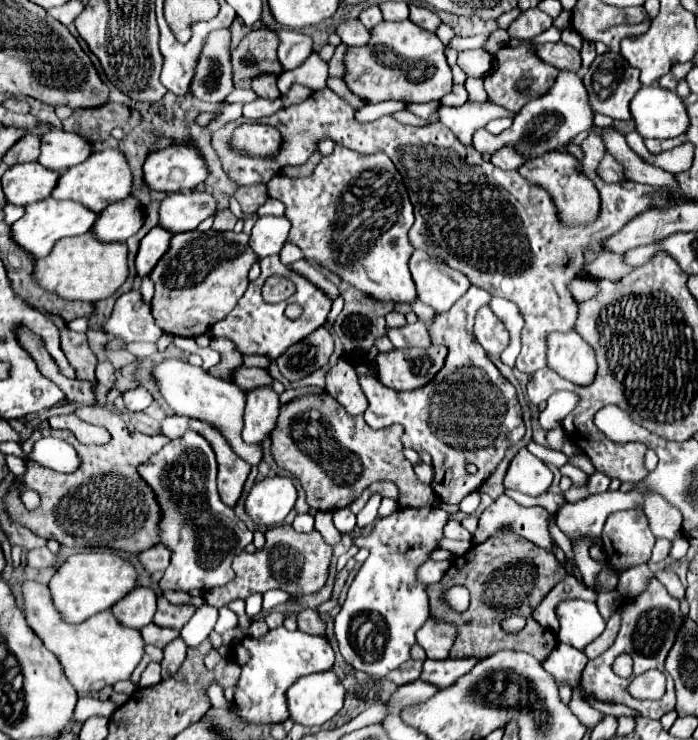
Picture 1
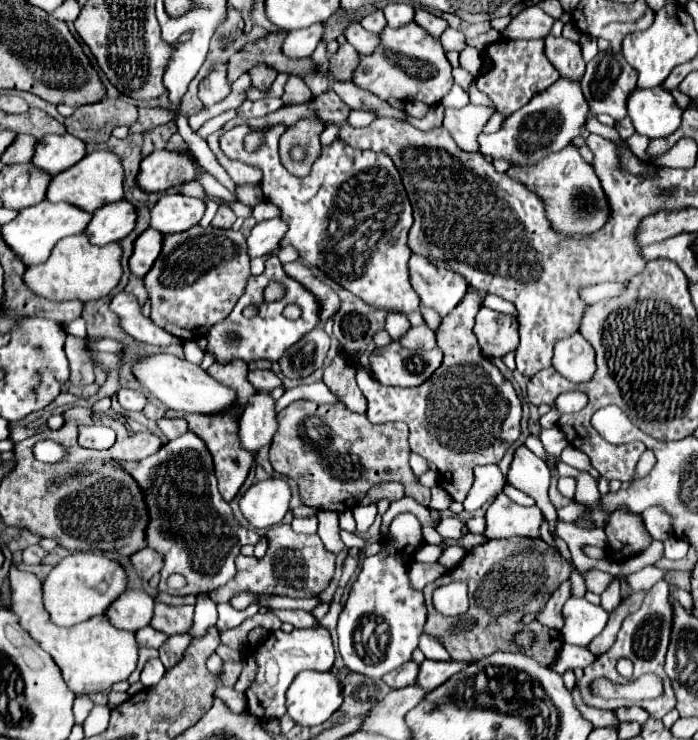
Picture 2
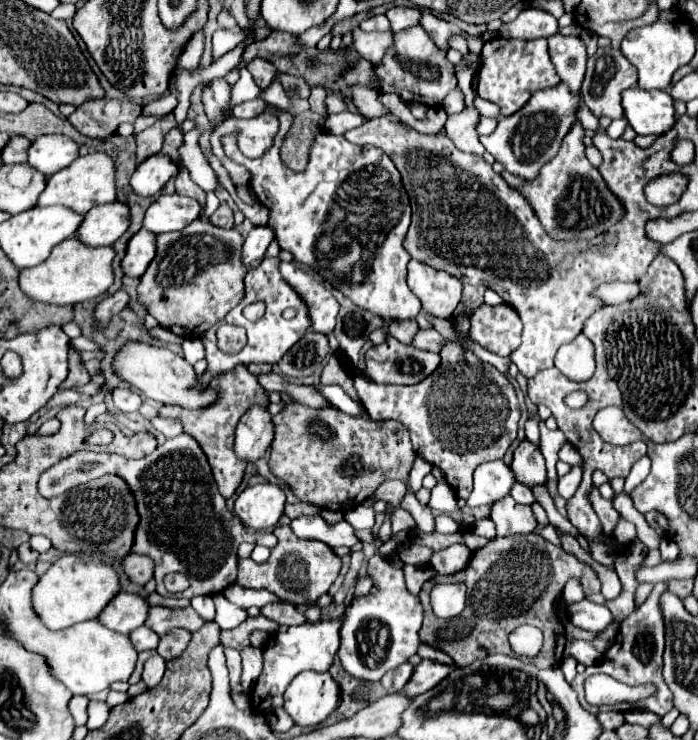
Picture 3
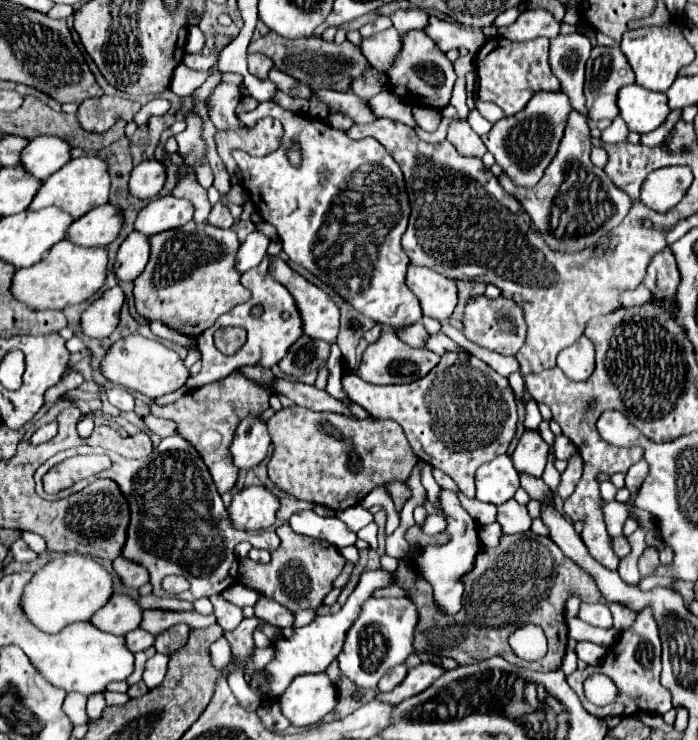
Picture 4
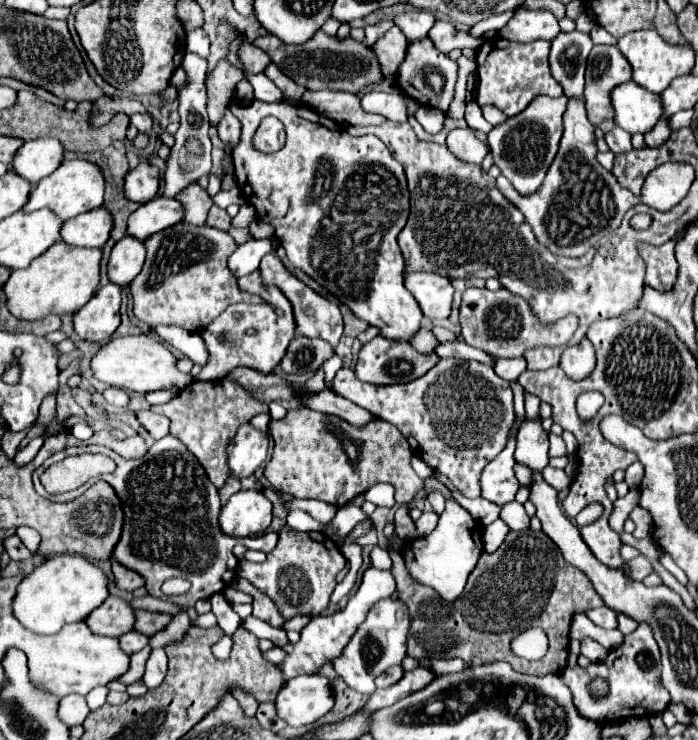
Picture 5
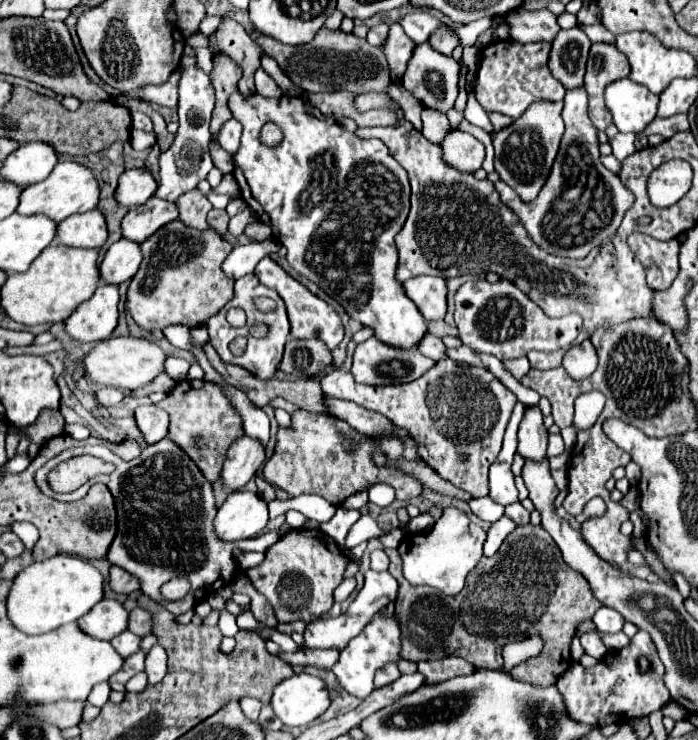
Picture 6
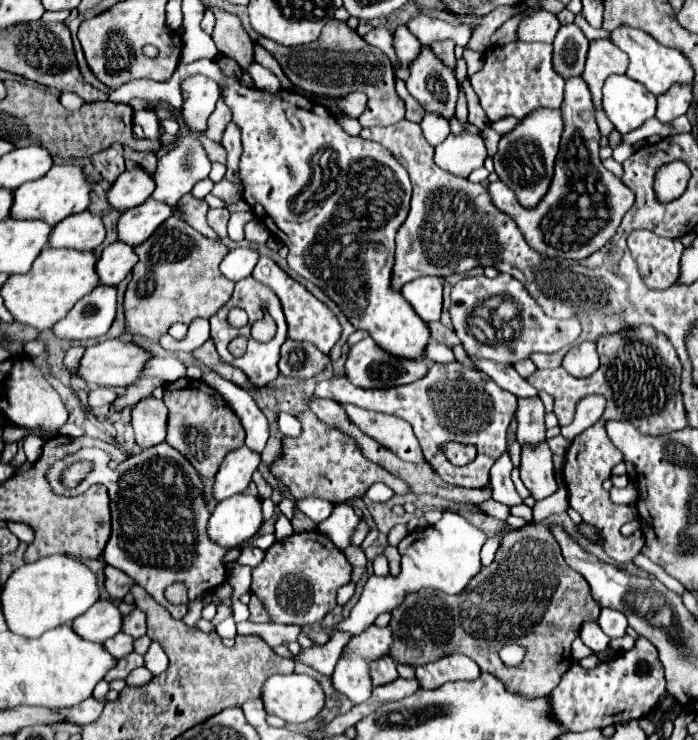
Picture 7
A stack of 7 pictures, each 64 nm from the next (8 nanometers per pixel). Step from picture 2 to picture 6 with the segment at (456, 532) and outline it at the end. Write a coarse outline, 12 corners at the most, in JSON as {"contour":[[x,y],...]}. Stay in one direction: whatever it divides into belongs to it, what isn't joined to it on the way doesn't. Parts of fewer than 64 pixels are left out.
{"contour":[[428,512],[410,518],[410,532],[428,532],[434,524]]}

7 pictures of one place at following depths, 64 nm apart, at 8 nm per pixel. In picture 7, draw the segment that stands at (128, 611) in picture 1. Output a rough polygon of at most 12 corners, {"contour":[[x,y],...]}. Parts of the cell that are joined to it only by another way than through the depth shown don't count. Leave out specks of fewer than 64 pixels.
{"contour":[[98,600],[72,622],[82,640],[104,642],[122,628],[112,600]]}

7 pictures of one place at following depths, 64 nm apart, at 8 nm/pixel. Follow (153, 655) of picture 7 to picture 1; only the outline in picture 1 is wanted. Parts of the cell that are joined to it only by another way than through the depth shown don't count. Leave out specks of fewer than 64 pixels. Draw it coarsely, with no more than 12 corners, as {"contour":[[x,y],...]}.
{"contour":[[150,662],[142,672],[140,686],[148,688],[162,680],[158,662]]}

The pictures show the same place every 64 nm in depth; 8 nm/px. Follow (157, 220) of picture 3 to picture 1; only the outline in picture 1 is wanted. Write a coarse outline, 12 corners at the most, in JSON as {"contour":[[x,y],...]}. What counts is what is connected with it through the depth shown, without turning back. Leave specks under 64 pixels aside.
{"contour":[[206,192],[160,202],[160,226],[188,232],[216,212]]}

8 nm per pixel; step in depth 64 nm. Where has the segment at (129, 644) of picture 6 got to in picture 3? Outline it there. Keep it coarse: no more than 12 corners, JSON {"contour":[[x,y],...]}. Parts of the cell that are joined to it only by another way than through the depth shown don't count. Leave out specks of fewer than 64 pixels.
{"contour":[[140,626],[130,634],[138,652],[156,648],[160,638]]}

